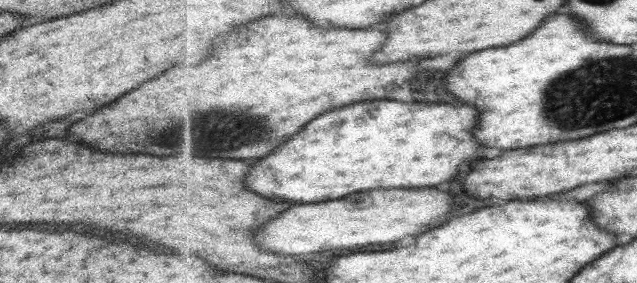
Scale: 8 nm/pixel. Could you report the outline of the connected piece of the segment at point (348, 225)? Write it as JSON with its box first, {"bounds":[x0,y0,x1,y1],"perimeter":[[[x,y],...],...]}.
{"bounds":[256,188,454,258],"perimeter":[[[436,188],[372,190],[324,204],[291,205],[288,212],[258,228],[256,238],[262,248],[296,258],[296,254],[400,242],[406,236],[419,236],[428,231],[432,222],[452,210],[454,196]]]}

